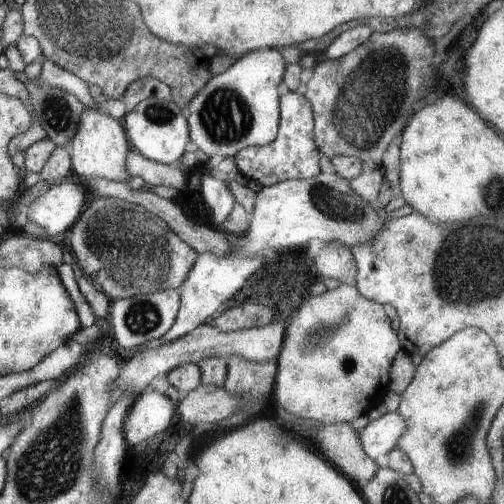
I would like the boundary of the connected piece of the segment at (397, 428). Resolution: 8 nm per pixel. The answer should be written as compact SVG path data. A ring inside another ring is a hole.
M387 412L361 430L359 442L365 454L371 454L373 458L385 456L397 448L397 442L405 434L405 430L407 420L399 412Z

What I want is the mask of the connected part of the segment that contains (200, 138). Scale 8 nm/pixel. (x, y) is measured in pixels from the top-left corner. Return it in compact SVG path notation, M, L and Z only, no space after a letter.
M253 50L243 54L225 72L213 76L185 110L189 140L195 142L207 158L235 158L243 148L271 144L277 138L279 128L277 86L283 82L285 66L281 52Z

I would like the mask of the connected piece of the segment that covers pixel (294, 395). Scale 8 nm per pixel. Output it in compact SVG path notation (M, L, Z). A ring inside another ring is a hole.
M341 284L315 298L307 296L285 324L281 352L275 358L277 374L271 398L285 412L303 420L315 420L323 426L351 424L385 400L385 394L389 392L389 368L399 350L397 332L391 330L391 320L385 316L383 306L363 298L353 284Z

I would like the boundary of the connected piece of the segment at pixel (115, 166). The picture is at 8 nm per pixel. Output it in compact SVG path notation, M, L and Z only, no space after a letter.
M85 110L81 114L79 128L75 136L69 142L69 158L71 158L71 174L77 180L109 180L109 182L119 182L127 184L129 182L129 172L127 172L127 152L131 150L129 140L123 130L123 122L111 118L103 110Z

